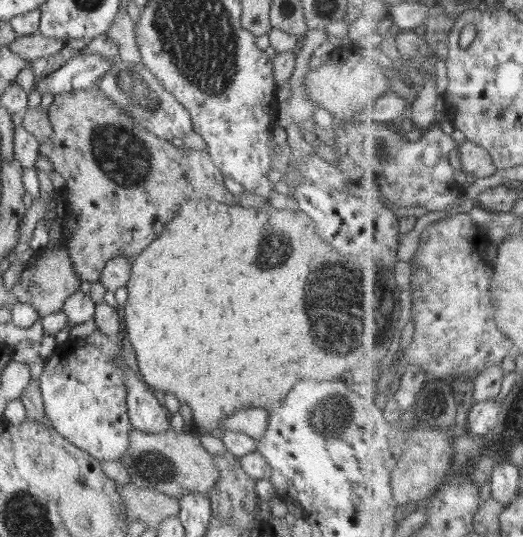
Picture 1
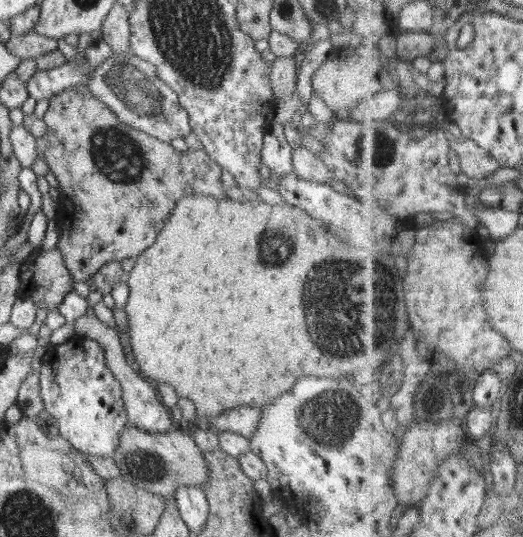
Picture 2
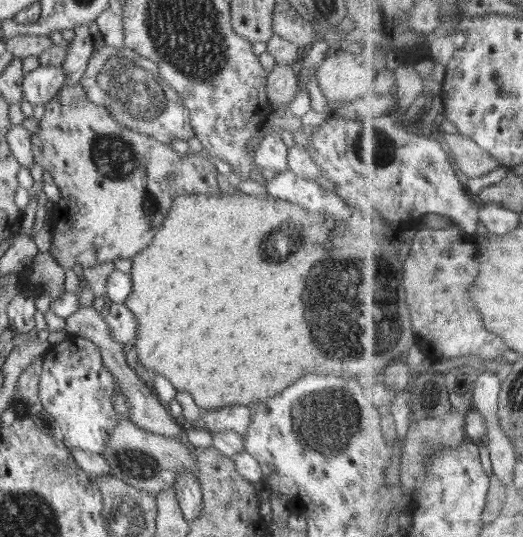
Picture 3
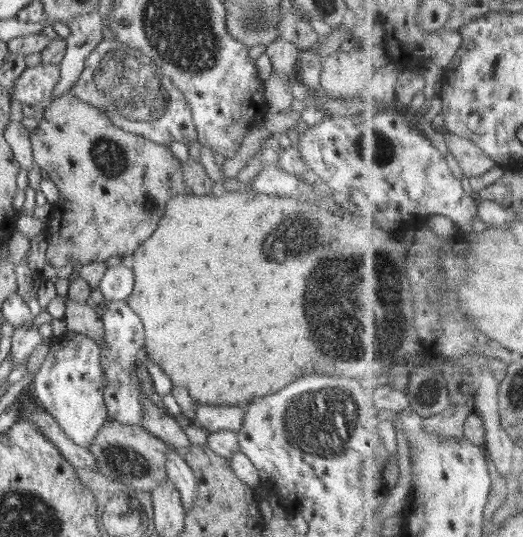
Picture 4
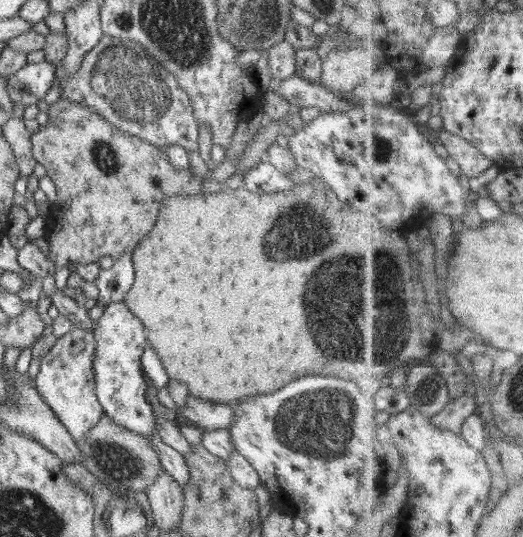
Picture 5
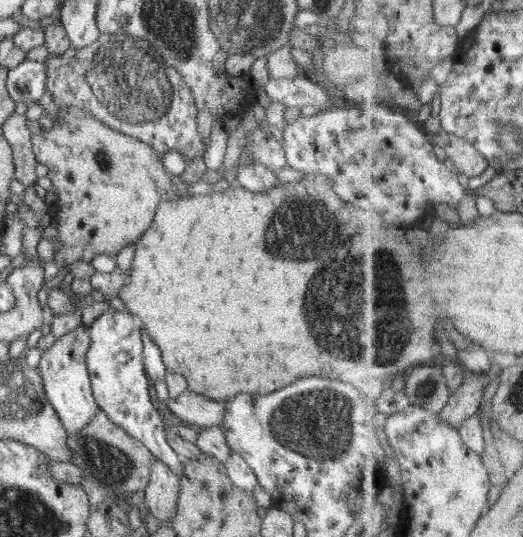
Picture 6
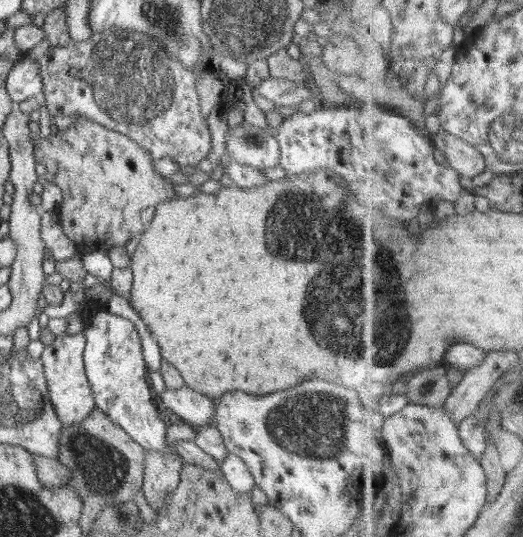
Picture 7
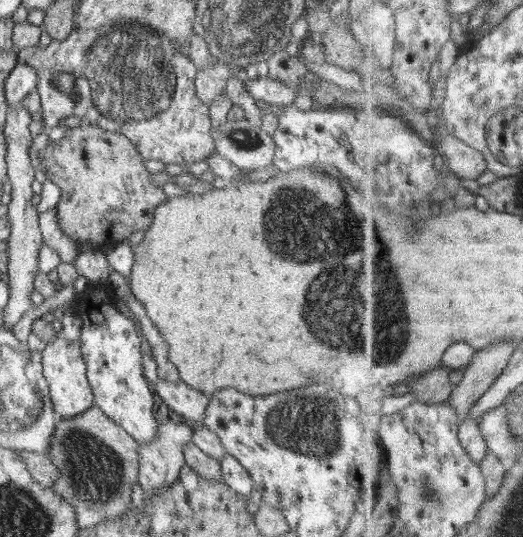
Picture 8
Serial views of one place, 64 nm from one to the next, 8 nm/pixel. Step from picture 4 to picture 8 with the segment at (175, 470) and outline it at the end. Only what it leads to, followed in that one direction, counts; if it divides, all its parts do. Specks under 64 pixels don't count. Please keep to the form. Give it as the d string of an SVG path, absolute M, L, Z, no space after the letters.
M108 295L101 299L100 308L80 315L82 334L80 344L86 375L93 392L94 404L102 409L114 422L122 427L139 445L154 441L158 433L158 422L152 411L152 392L144 381L141 354L141 339L138 327L114 308L116 298Z

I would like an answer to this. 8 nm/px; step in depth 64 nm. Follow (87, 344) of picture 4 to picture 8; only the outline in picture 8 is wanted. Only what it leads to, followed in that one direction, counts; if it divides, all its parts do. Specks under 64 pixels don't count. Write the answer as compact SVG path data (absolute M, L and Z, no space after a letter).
M56 339L41 352L43 376L48 383L51 404L57 418L72 418L94 405L93 392L80 351L80 339L74 342Z

